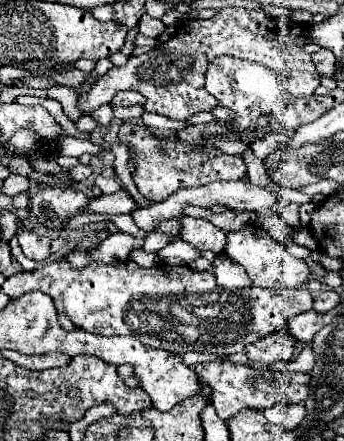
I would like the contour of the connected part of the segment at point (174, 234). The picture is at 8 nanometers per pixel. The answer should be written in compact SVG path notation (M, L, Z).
M180 217L166 219L166 221L162 221L160 225L156 225L156 227L154 227L154 231L168 235L168 237L172 239L172 243L174 243L174 241L178 241L178 237L180 237L180 231L182 231L182 223L180 223L180 221L182 221Z

